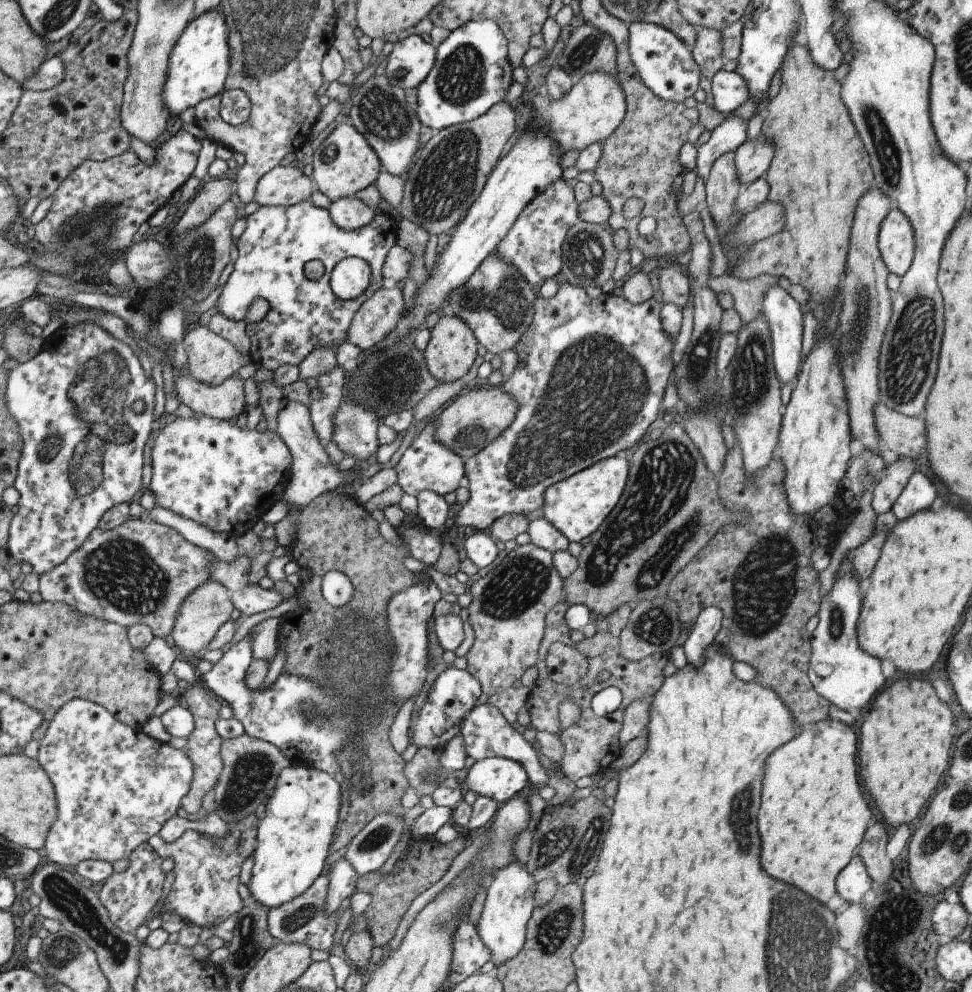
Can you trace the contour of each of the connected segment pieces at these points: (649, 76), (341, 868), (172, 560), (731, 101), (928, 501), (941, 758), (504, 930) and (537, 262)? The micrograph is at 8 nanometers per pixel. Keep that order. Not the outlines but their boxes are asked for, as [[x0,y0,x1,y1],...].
[[628,23,700,103],[324,857,359,913],[39,516,213,637],[711,69,748,114],[891,472,937,522],[859,678,953,828],[475,859,536,969],[494,178,578,290]]

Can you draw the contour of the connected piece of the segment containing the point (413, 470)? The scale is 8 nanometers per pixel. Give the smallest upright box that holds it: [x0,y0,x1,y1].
[394,414,465,498]

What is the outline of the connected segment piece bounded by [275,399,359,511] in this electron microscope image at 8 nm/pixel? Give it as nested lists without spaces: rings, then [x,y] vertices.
[[[285,399],[282,400],[280,404],[280,410],[277,412],[277,418],[275,418],[275,428],[277,429],[276,434],[281,438],[283,444],[287,446],[289,453],[292,454],[292,466],[290,467],[290,472],[288,474],[288,482],[284,492],[282,493],[281,500],[283,500],[291,509],[299,511],[300,509],[305,509],[314,499],[317,499],[325,492],[329,492],[339,485],[351,484],[351,486],[356,490],[359,485],[352,485],[353,474],[346,472],[340,472],[336,470],[336,464],[332,464],[327,457],[327,454],[322,448],[322,444],[318,442],[315,434],[312,432],[312,427],[309,421],[308,409],[305,406],[297,402],[289,402]]]

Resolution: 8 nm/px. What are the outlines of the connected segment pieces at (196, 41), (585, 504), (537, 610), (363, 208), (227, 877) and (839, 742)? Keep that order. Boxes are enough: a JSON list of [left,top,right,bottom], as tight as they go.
[[160,8,229,118],[541,454,628,542],[465,544,563,696],[326,197,375,231],[147,812,258,929],[757,718,871,904]]

